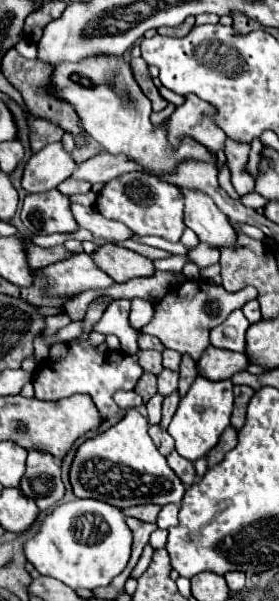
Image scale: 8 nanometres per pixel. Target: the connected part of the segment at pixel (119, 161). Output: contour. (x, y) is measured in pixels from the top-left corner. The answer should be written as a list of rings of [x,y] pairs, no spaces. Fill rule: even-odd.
[[[100,153],[98,157],[94,159],[88,159],[86,163],[82,163],[74,173],[72,177],[74,179],[82,179],[82,181],[90,181],[90,183],[108,183],[124,173],[130,173],[130,171],[146,171],[150,175],[158,175],[150,169],[144,169],[142,165],[134,163],[130,157],[126,157],[124,153],[120,155],[112,155],[112,153]]]

